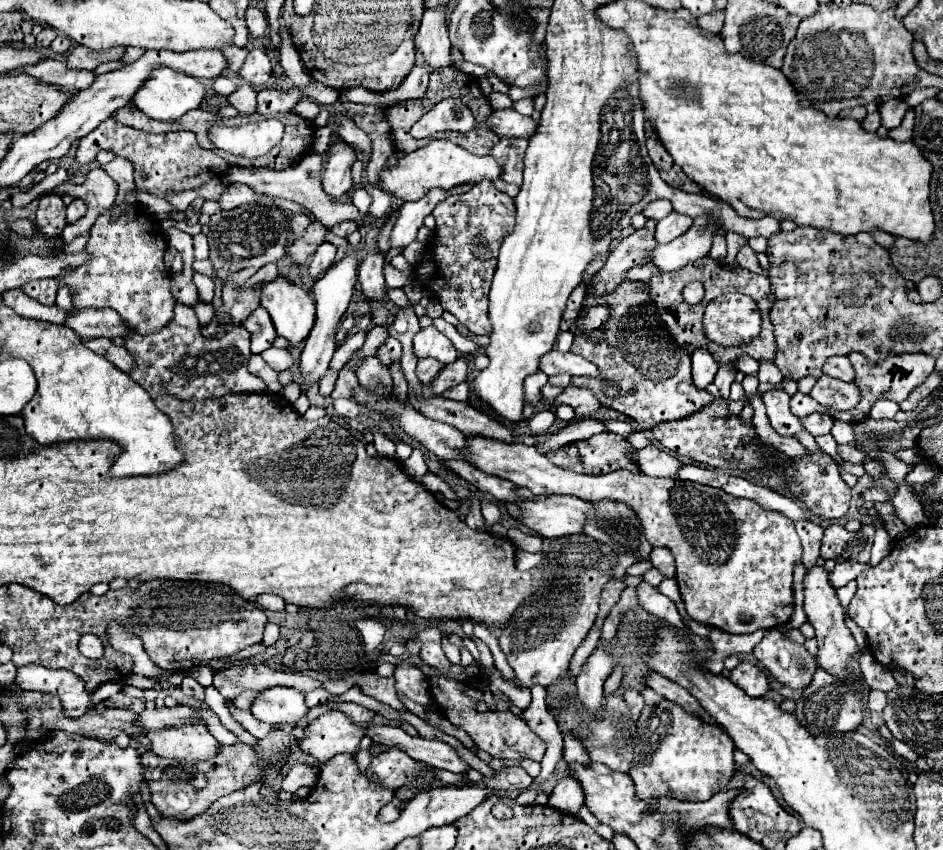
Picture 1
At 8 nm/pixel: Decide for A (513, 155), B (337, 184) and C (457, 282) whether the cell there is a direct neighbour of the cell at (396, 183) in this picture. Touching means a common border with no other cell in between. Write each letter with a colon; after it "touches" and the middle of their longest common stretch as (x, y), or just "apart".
A: touches (498, 162)
B: apart
C: touches (483, 179)

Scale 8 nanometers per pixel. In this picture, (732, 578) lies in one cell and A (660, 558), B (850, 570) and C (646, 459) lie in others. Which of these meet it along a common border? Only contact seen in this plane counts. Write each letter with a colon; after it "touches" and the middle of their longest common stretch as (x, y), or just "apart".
A: touches (672, 554)
B: apart
C: touches (657, 476)

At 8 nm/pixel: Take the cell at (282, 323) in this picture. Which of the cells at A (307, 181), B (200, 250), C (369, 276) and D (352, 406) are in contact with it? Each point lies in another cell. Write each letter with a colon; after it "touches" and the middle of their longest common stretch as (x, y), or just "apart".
A: apart
B: apart
C: apart
D: apart

